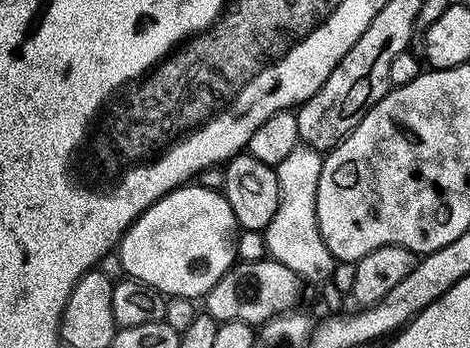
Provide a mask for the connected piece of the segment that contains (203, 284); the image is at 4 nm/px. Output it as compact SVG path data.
M184 185L175 191L170 191L165 197L161 197L153 205L149 205L149 209L145 209L145 213L141 213L136 217L134 223L131 224L129 230L123 234L122 239L119 241L117 248L117 256L123 262L123 267L128 276L138 281L149 285L155 291L163 292L164 296L172 297L171 295L180 295L183 299L195 299L206 295L209 289L213 289L213 285L217 285L217 281L221 281L221 277L230 269L235 266L237 256L235 250L237 249L237 241L239 240L240 226L236 219L233 217L233 209L229 209L229 201L218 190L210 191L207 187L195 187L196 185Z

